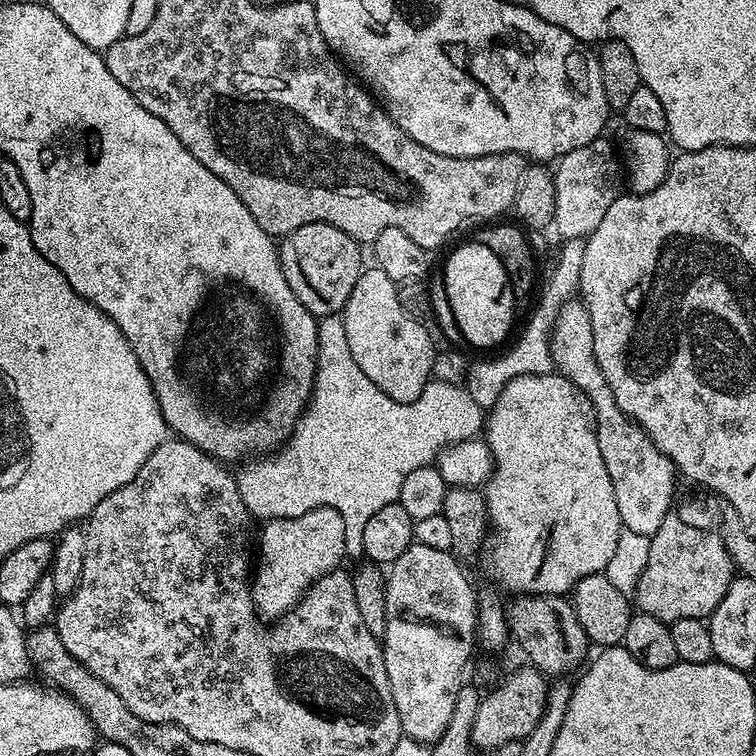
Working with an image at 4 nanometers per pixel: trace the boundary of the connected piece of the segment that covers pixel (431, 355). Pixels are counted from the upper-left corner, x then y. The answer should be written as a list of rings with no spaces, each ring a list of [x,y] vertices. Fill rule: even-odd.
[[[375,266],[365,267],[361,271],[358,282],[354,282],[354,290],[350,290],[350,298],[346,302],[342,313],[346,326],[346,343],[350,345],[350,354],[354,354],[354,362],[358,368],[382,394],[394,398],[394,402],[409,404],[417,400],[424,392],[429,380],[433,379],[432,368],[438,363],[436,348],[432,345],[432,336],[424,329],[421,321],[410,318],[406,310],[398,302],[396,293],[397,281],[392,280],[381,268]]]

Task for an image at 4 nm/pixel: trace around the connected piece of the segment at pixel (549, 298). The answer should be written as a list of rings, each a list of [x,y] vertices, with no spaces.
[[[583,239],[564,240],[561,243],[560,261],[557,262],[556,269],[553,270],[552,277],[549,278],[548,285],[544,288],[544,297],[541,298],[538,308],[531,316],[526,330],[518,342],[501,358],[488,361],[480,360],[467,367],[464,387],[480,408],[485,410],[492,408],[494,402],[497,401],[498,394],[514,378],[553,371],[551,349],[553,322],[555,322],[565,300],[569,299],[580,287],[584,243]]]

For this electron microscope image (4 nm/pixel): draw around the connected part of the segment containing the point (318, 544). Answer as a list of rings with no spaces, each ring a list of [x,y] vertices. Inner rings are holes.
[[[315,508],[306,514],[298,514],[298,518],[278,518],[277,520],[267,521],[263,525],[264,529],[260,532],[260,561],[255,561],[254,575],[251,577],[250,583],[252,585],[252,601],[256,607],[257,612],[265,621],[275,622],[280,617],[285,616],[295,604],[307,594],[308,588],[314,582],[318,582],[318,578],[322,578],[327,572],[337,571],[341,567],[340,559],[345,559],[346,556],[346,522],[342,522],[342,514],[333,508]]]

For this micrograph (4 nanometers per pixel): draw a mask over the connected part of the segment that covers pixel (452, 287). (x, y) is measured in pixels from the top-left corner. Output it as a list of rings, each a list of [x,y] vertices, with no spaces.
[[[469,242],[456,248],[444,264],[444,296],[452,311],[452,320],[468,344],[476,348],[492,348],[508,336],[512,328],[512,288],[508,285],[502,262],[486,250],[486,246]]]

